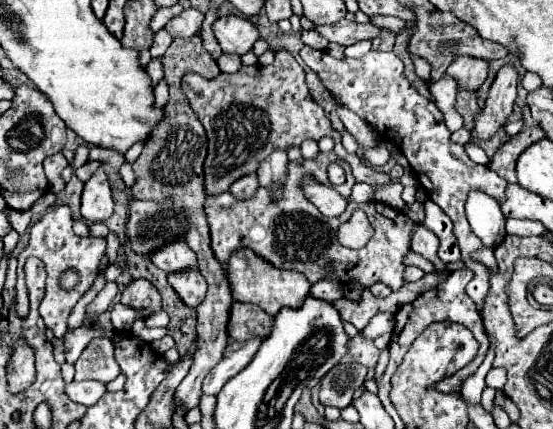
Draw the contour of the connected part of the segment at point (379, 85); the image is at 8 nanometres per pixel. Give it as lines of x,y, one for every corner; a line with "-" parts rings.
305,45
301,49
301,59
307,67
317,71
323,85
337,101
341,101
341,105
365,119
373,129
377,129
383,139
403,149
403,155
407,161
411,161
413,171
421,175
421,185
427,191
429,199
435,201
453,221
453,233
461,247
463,263
473,271
473,279
467,285
467,295
475,301
481,313
485,297
489,293
489,269
473,259
473,253
477,253
483,243
471,231
465,215
465,203
471,191
483,191
501,205
505,201
507,189
505,179
495,175
495,171
491,171
487,165
474,163
462,145
451,142
451,133
443,123
441,111
433,101
421,97
415,89
411,89
409,81
403,75
403,61
395,57
395,53
369,51
361,59
333,59
327,51

